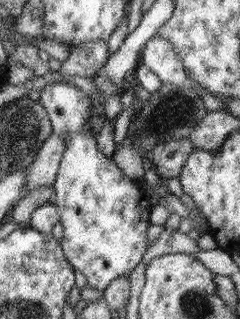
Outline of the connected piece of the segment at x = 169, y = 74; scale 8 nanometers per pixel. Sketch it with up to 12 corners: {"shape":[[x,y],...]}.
{"shape":[[156,33],[141,51],[140,63],[163,83],[188,84],[182,60]]}

